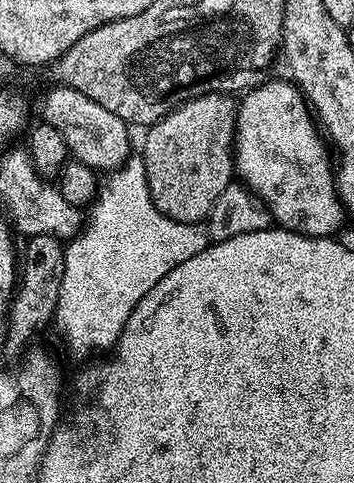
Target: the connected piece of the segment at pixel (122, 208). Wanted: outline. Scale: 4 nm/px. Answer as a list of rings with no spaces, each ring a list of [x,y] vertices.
[[[130,157],[126,159],[122,167],[118,167],[115,171],[108,172],[108,174],[100,180],[97,195],[93,199],[88,211],[83,226],[72,239],[65,243],[63,285],[59,289],[59,301],[57,302],[57,313],[55,316],[56,326],[61,326],[61,335],[65,338],[66,345],[77,355],[85,355],[88,351],[107,350],[106,352],[108,352],[110,349],[116,348],[117,338],[121,336],[121,330],[127,325],[127,317],[131,317],[135,305],[139,305],[139,301],[143,301],[143,297],[147,293],[151,293],[151,289],[155,289],[155,285],[159,285],[159,281],[163,277],[167,277],[167,273],[171,273],[171,269],[175,269],[175,265],[187,261],[187,257],[195,257],[195,253],[202,251],[203,248],[209,246],[211,242],[209,232],[202,226],[202,224],[175,221],[163,213],[159,213],[159,209],[155,209],[155,201],[151,201],[151,193],[149,192],[149,186],[147,185],[145,161],[140,157]]]

